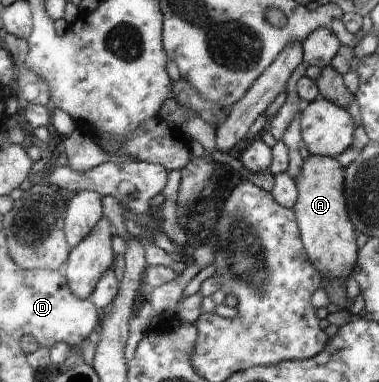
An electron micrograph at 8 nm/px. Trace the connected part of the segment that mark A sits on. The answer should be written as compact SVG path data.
M310 154L302 160L301 169L294 180L298 198L293 208L307 255L325 278L349 278L358 255L355 231L353 223L349 223L349 211L342 190L343 167L336 158Z

